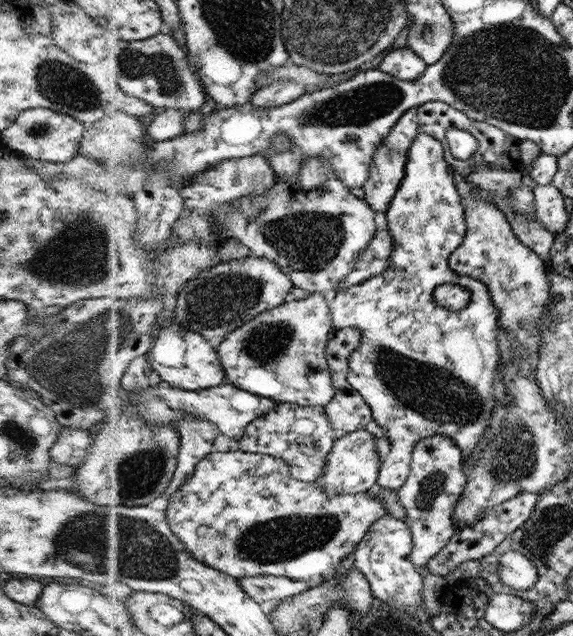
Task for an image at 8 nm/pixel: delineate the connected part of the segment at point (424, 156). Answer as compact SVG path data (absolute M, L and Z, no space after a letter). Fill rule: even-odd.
M419 133L417 138L408 150L406 161L406 174L404 179L396 191L396 194L390 201L388 210L385 212L387 218L388 232L394 237L394 251L391 255L391 266L387 268L382 274L360 283L356 287L352 287L340 292L335 293L331 298L332 314L335 320L335 328L343 329L348 327L356 327L361 330L360 346L356 352L351 356L351 369L349 380L352 386L356 388L356 392L363 396L363 399L371 407L371 412L374 414L374 419L377 424L382 428L383 432L388 432L388 437L392 440L391 451L382 458L382 466L379 468L379 476L376 487L384 487L391 489L399 489L407 480L407 475L411 468L411 455L414 454L415 444L423 438L430 438L431 436L450 436L452 440L458 444L458 447L463 451L464 464L468 464L474 452L474 446L480 442L486 426L490 424L490 416L492 410L496 408L496 398L492 396L492 384L494 384L494 372L498 368L498 364L502 362L500 356L500 348L496 342L496 330L498 330L498 308L491 301L488 287L477 278L460 278L459 273L450 267L450 257L454 252L462 246L463 241L467 238L467 219L466 219L466 206L462 202L462 197L459 196L459 191L456 188L454 177L450 173L450 164L443 156L443 146L435 137L428 136L428 134ZM444 283L450 283L463 286L470 294L471 300L462 309L454 312L450 308L439 306L438 301L435 300L434 290L436 287L443 286Z

